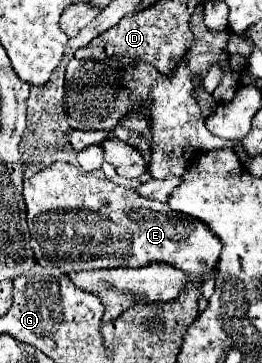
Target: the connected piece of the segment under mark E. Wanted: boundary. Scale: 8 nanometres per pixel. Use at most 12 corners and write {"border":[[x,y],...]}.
{"border":[[78,161],[24,181],[30,245],[72,273],[216,267],[204,221]]}

